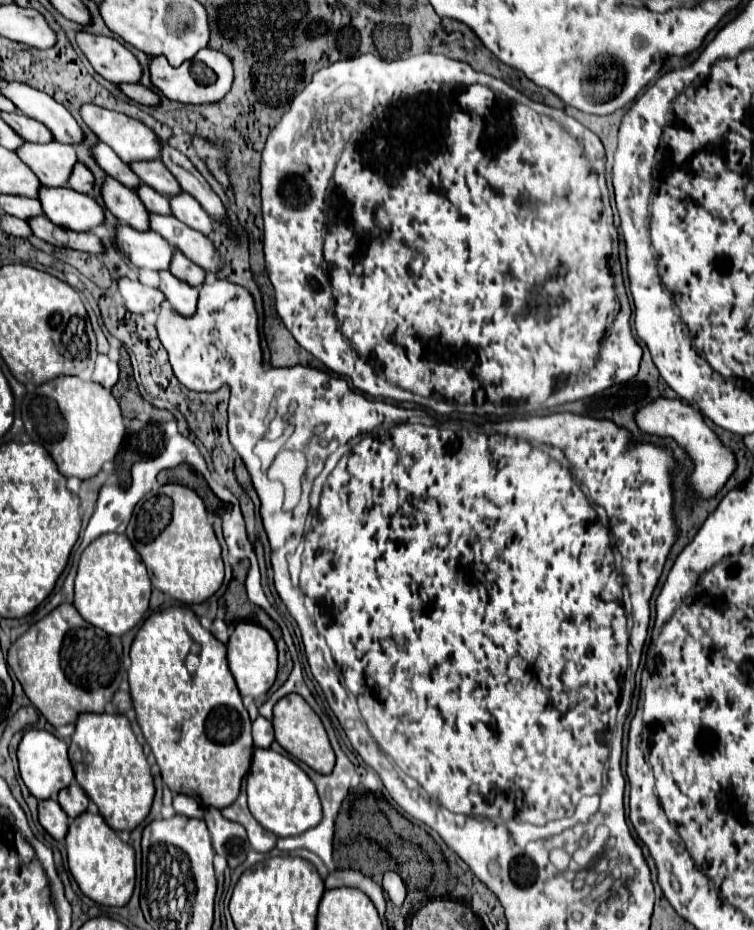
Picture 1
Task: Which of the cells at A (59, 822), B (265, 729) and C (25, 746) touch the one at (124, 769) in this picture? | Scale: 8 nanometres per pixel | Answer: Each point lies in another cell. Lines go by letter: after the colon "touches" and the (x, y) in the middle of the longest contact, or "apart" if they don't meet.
A: apart
B: apart
C: touches (70, 763)

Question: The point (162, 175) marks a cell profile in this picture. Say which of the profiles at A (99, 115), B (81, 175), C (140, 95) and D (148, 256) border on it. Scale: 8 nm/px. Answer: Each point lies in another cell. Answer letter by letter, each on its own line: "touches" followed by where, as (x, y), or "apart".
A: touches (143, 159)
B: apart
C: apart
D: apart

